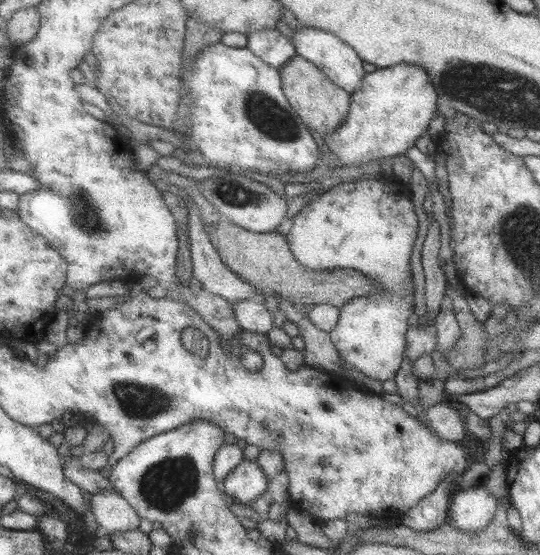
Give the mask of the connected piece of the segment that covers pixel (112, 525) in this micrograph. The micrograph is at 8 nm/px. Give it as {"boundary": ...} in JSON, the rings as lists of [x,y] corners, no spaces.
{"boundary":[[[114,488],[93,494],[92,510],[101,525],[101,532],[125,532],[142,525],[142,516],[136,508]]]}

